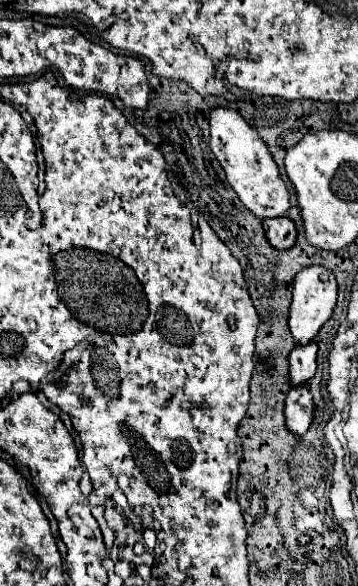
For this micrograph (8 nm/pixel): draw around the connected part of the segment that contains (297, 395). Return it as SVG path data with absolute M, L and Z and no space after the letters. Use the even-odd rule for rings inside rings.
M301 383L297 387L291 387L285 399L287 429L297 435L305 435L313 423L313 417L315 417L315 405L313 405L313 395L309 391L309 385Z

